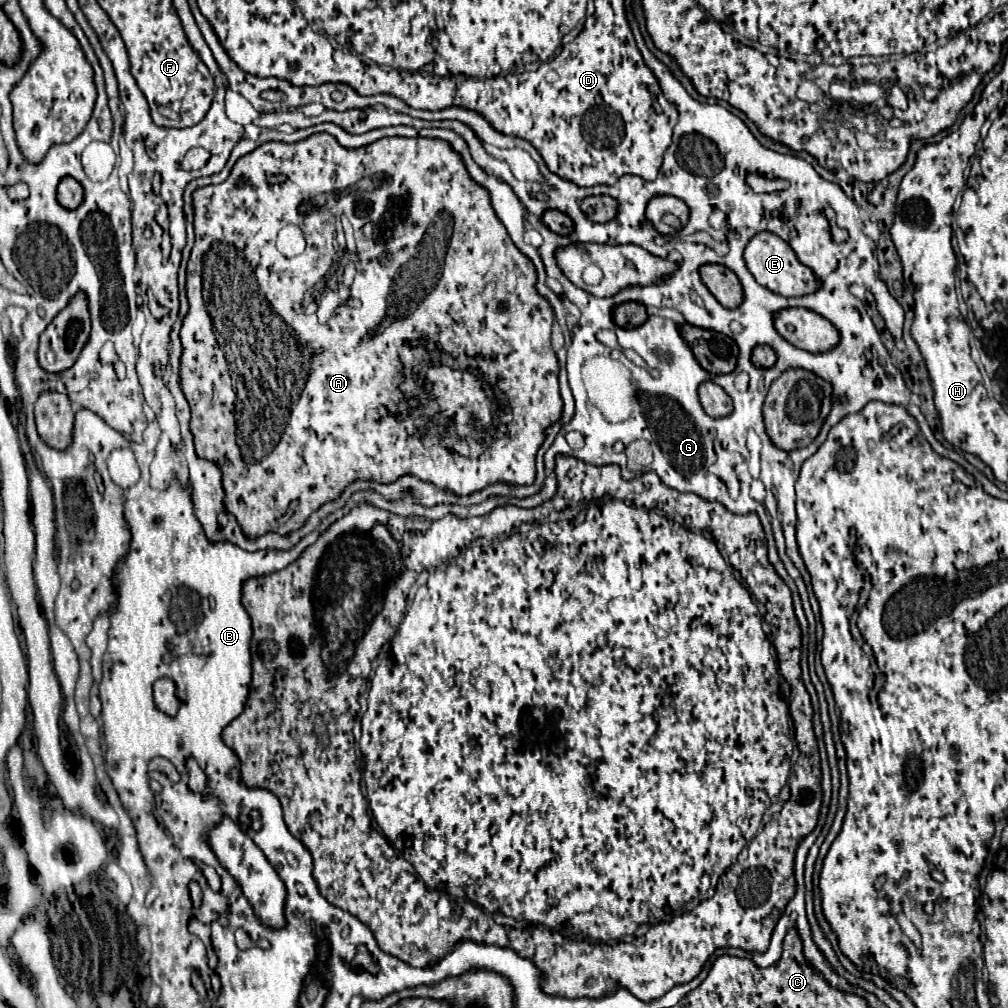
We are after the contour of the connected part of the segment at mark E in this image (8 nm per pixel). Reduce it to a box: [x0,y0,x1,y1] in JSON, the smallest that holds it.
[744,231,820,297]

